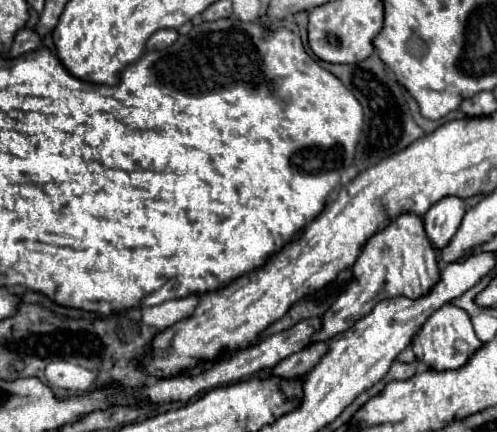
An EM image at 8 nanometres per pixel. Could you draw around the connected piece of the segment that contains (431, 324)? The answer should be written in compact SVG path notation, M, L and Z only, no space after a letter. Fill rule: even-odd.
M443 304L419 328L419 332L413 336L411 346L413 346L415 356L423 364L431 366L433 370L455 370L455 368L461 368L471 358L471 354L475 350L481 348L481 340L477 338L475 330L473 330L473 324L471 324L465 310L461 310L453 304ZM457 344L463 344L463 348L457 348Z

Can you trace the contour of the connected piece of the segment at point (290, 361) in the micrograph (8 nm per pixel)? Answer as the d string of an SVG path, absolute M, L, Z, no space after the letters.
M319 342L319 344L311 344L309 348L303 348L297 354L287 356L283 362L279 362L273 368L273 376L275 378L283 378L283 380L295 380L301 378L303 374L307 374L319 360L321 356L327 352L327 344Z

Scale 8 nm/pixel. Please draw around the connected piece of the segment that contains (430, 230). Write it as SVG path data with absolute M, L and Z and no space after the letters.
M447 196L439 200L429 212L423 216L425 234L435 250L441 250L455 236L465 214L465 202L455 196Z

